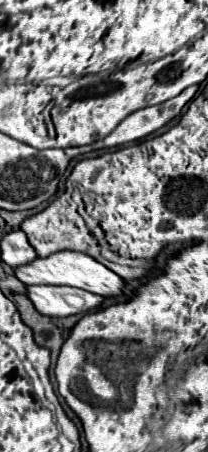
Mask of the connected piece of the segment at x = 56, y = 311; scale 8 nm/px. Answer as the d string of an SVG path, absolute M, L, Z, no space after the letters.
M53 285L27 287L27 297L33 301L39 313L49 317L69 317L87 313L103 303L101 295L87 293L75 287L53 287Z

